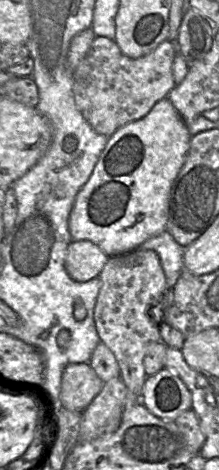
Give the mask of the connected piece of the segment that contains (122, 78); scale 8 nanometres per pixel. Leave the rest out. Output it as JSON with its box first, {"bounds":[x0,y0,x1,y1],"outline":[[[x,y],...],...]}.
{"bounds":[74,36,176,138],"outline":[[[96,36],[74,70],[76,106],[96,132],[109,138],[124,125],[146,116],[176,86],[172,73],[176,54],[174,43],[165,40],[149,54],[130,58],[122,53],[115,40]]]}

